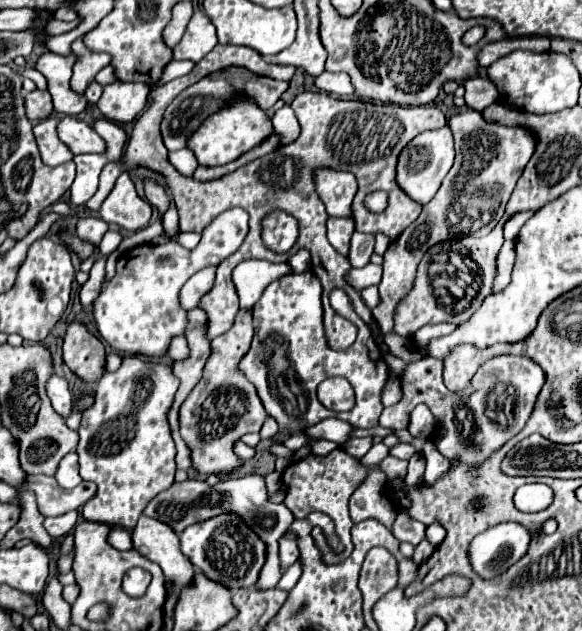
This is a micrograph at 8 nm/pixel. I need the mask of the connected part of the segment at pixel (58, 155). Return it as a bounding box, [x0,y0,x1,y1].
[34,114,74,167]

